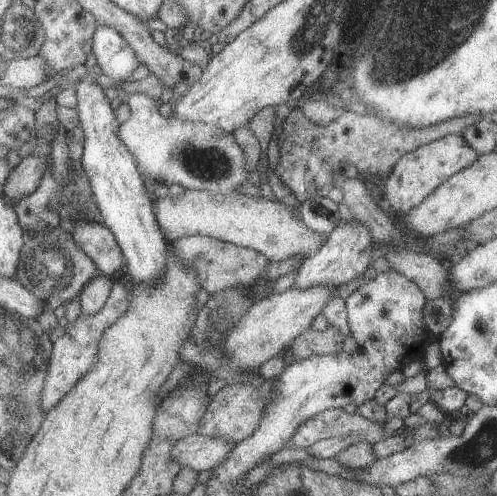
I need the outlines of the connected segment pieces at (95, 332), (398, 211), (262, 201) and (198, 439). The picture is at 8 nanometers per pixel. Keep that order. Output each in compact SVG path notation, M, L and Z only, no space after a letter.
M119 282L111 284L111 291L103 307L97 314L91 316L79 315L76 320L67 323L65 333L58 338L52 340L52 350L48 360L47 374L41 392L40 406L43 413L47 413L77 382L79 378L83 378L89 368L93 368L93 362L97 358L97 348L99 348L99 340L103 330L108 328L113 322L117 322L117 318L121 318L125 314L129 306L127 300L127 288Z
M446 135L419 146L396 161L391 173L383 181L384 199L393 208L396 217L401 217L411 210L411 206L417 206L423 198L427 198L441 182L470 166L477 158L477 152L467 146L460 135Z
M185 189L177 196L152 196L152 212L163 239L173 241L181 236L202 235L239 247L251 248L263 254L270 262L291 256L312 255L321 247L326 236L317 234L301 222L297 209L286 207L278 201L271 202L260 195L249 197L240 194L216 194L208 191Z
M196 433L177 440L169 454L181 468L191 468L200 473L213 470L219 462L223 462L233 446L234 443L227 442L225 438L205 438Z

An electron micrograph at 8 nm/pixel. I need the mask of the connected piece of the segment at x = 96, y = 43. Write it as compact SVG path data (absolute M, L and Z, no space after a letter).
M95 26L91 48L101 73L119 83L129 78L129 74L140 64L127 42L111 26Z

